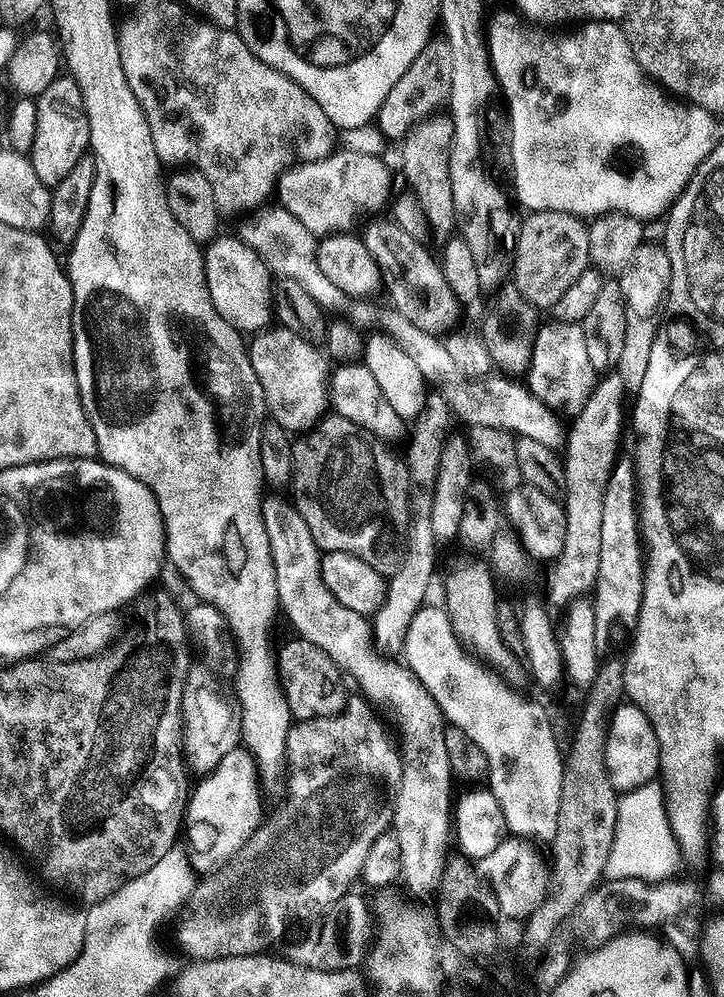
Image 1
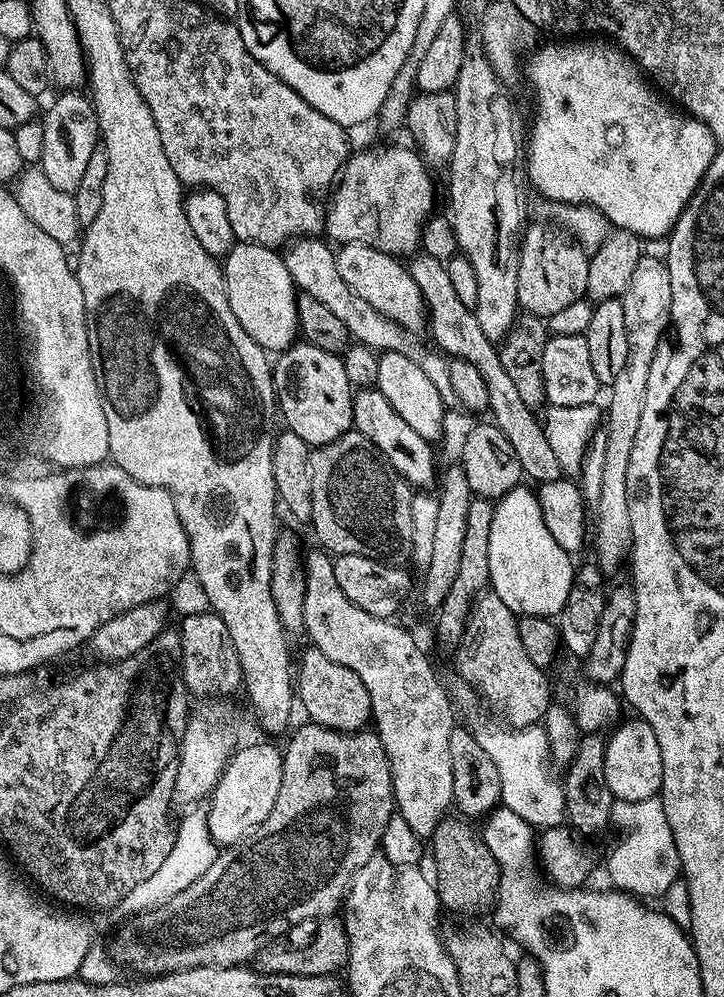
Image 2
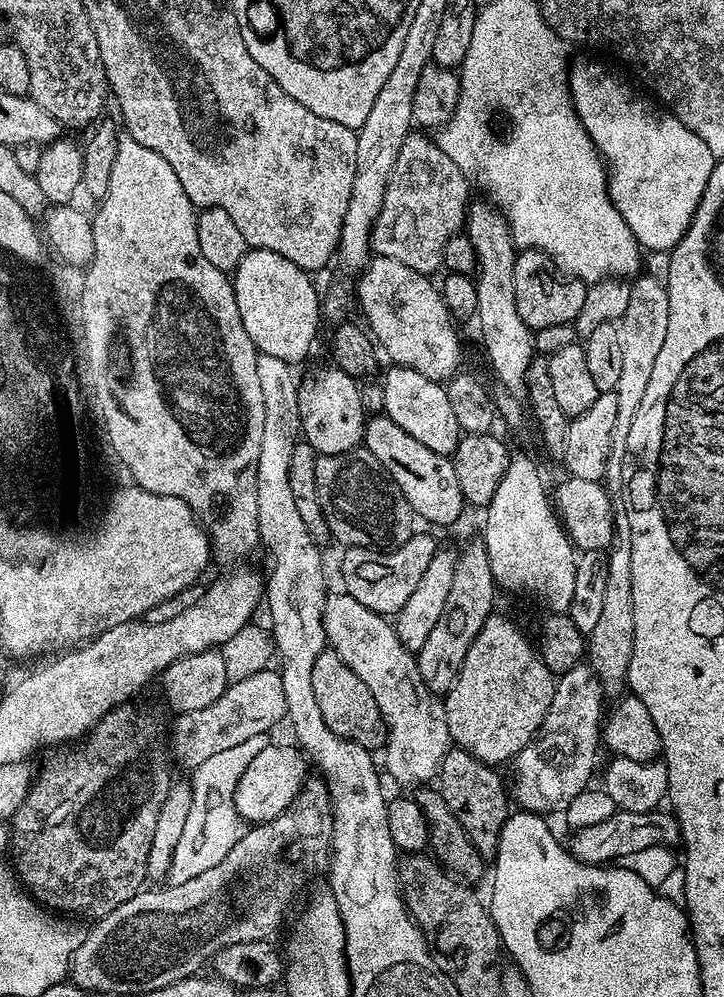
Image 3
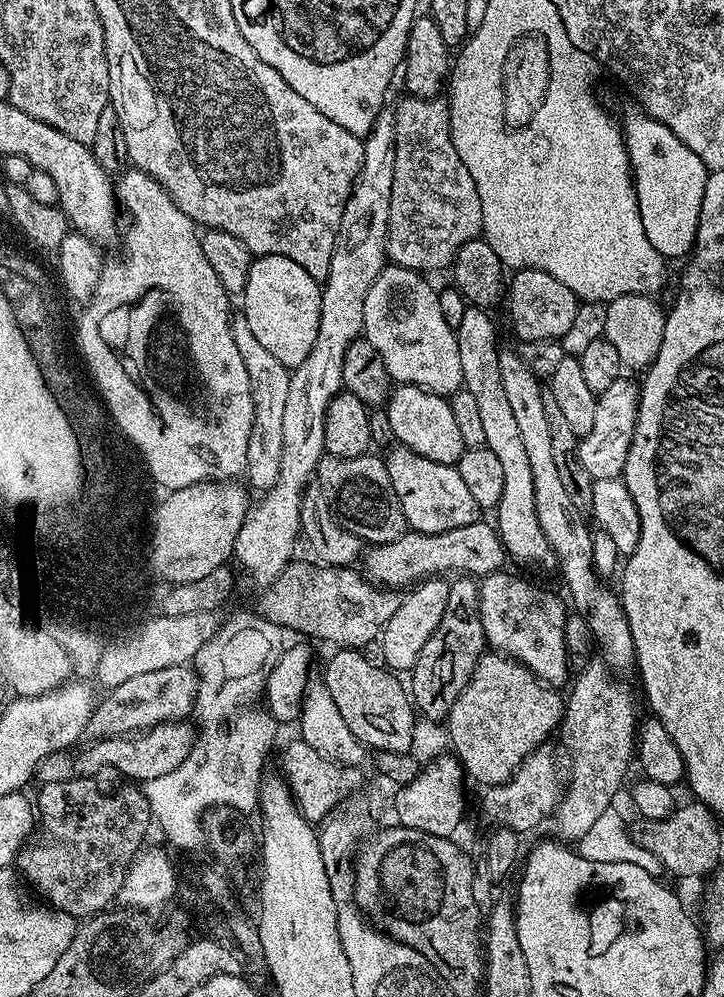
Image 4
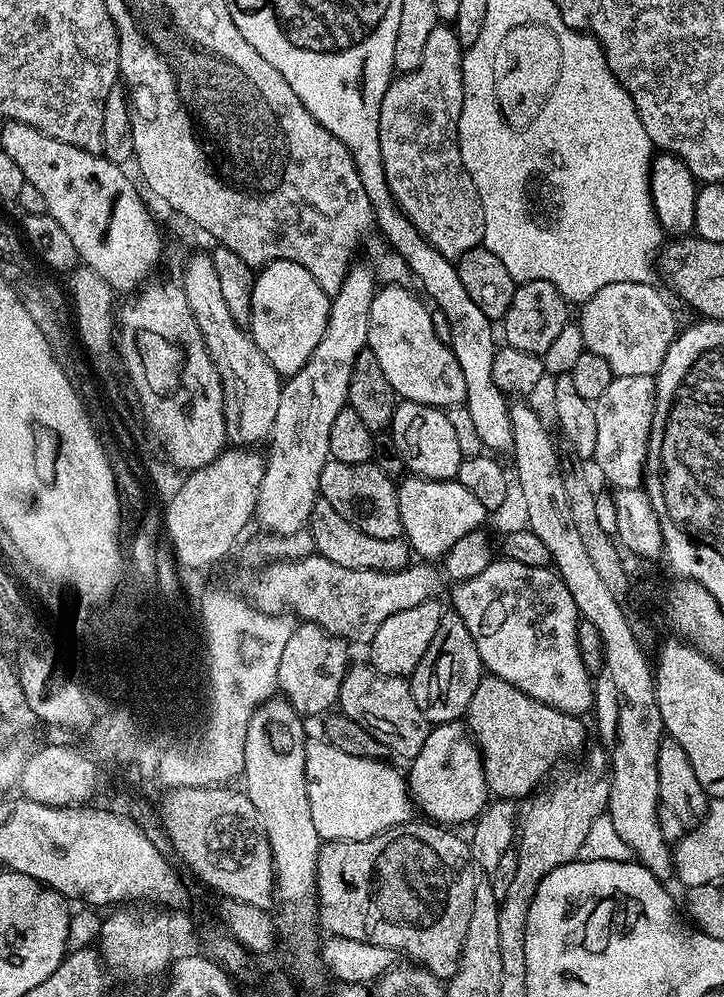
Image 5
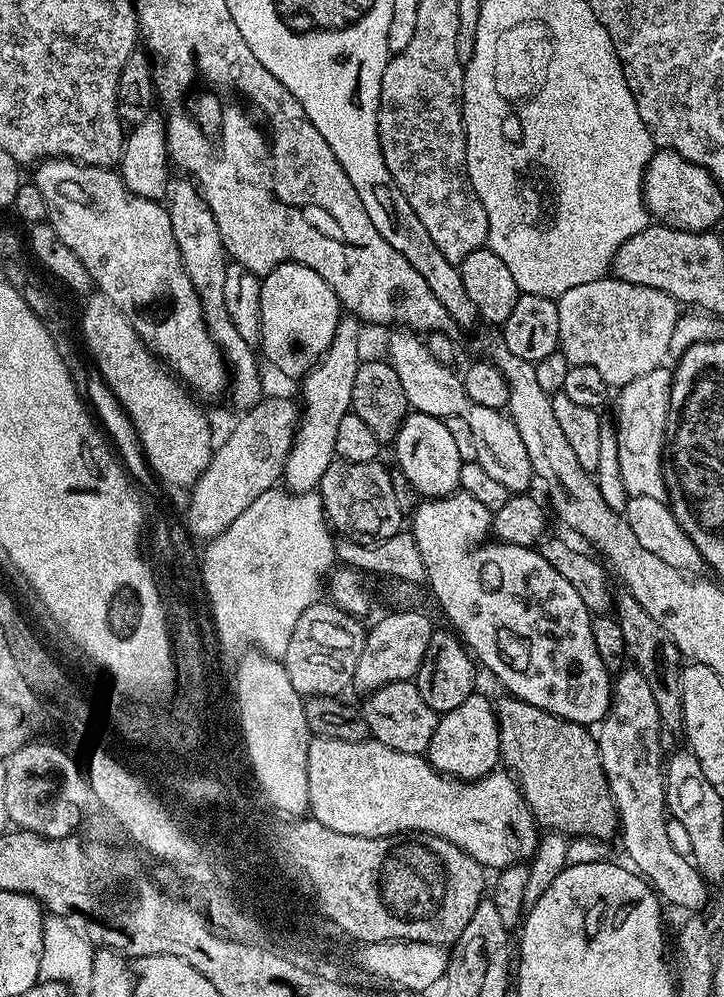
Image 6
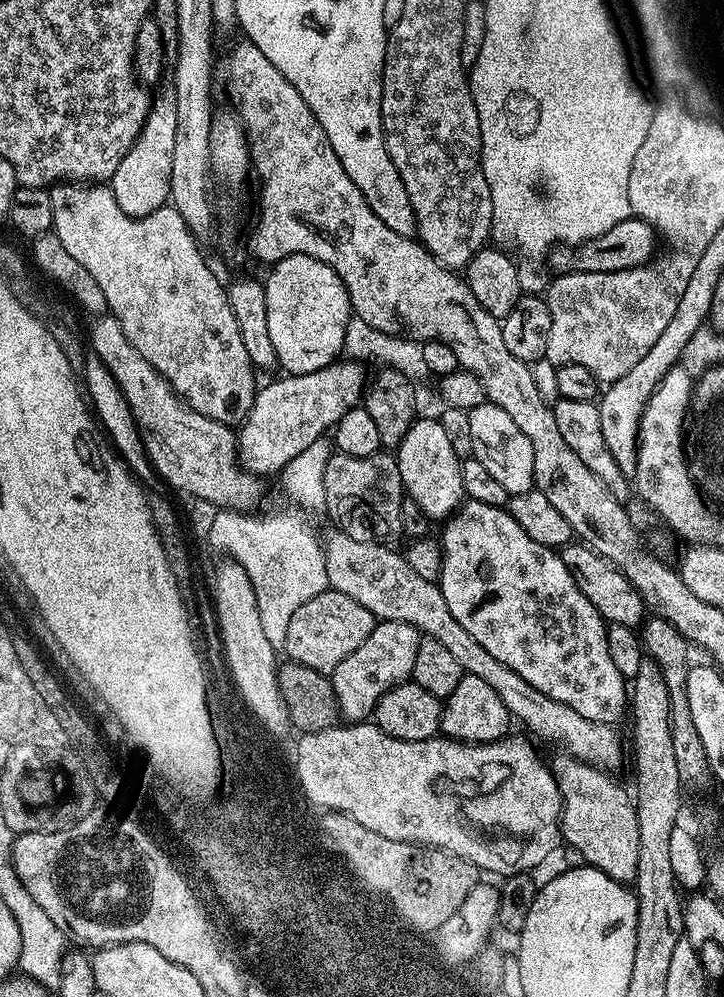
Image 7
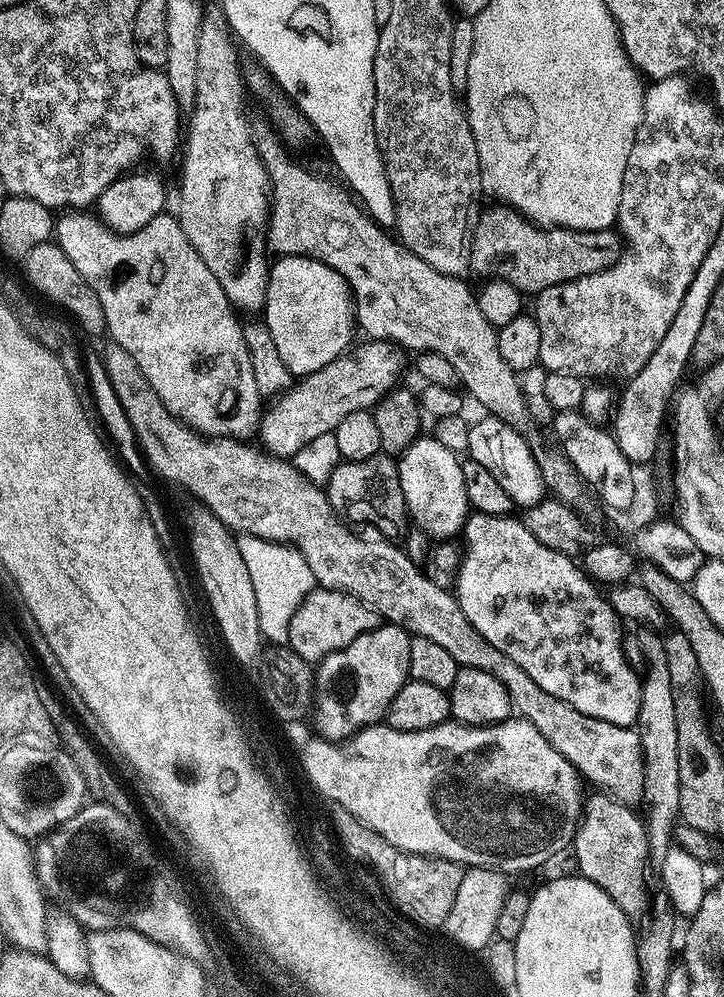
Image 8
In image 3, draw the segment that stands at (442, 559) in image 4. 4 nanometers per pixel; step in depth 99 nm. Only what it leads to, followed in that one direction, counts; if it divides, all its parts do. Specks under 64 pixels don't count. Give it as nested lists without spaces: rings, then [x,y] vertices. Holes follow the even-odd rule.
[[[414,532],[400,547],[391,550],[379,550],[349,545],[340,562],[342,588],[362,606],[374,610],[380,616],[390,618],[400,612],[410,598],[411,592],[418,586],[423,571],[432,560],[438,541],[426,532]]]

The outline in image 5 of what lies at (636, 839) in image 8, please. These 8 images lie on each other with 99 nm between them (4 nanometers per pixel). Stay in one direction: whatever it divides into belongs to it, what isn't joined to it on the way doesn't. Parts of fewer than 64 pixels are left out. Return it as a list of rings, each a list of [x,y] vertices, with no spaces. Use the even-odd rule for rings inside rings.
[[[491,674],[481,676],[478,690],[470,698],[466,723],[480,748],[489,793],[516,802],[523,796],[531,797],[541,787],[540,779],[563,756],[585,747],[584,722],[581,717],[554,710],[554,706],[530,698],[530,694],[518,690],[518,686],[510,686],[502,678]]]

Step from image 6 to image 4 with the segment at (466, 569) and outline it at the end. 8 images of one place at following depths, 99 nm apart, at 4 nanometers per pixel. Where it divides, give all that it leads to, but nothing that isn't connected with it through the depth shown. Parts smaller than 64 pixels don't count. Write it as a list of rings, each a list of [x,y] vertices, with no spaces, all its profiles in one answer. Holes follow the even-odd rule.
[[[403,446],[387,449],[383,461],[390,474],[390,483],[394,485],[394,494],[398,494],[398,506],[402,506],[402,514],[411,531],[442,534],[478,520],[474,497],[455,466],[430,462],[430,458],[422,458],[422,454],[414,454],[414,450]],[[508,570],[485,575],[479,585],[480,617],[487,647],[525,664],[546,684],[567,685],[570,669],[566,648],[566,622],[570,612],[565,601],[560,601],[554,593],[547,592],[520,576],[511,576]]]

